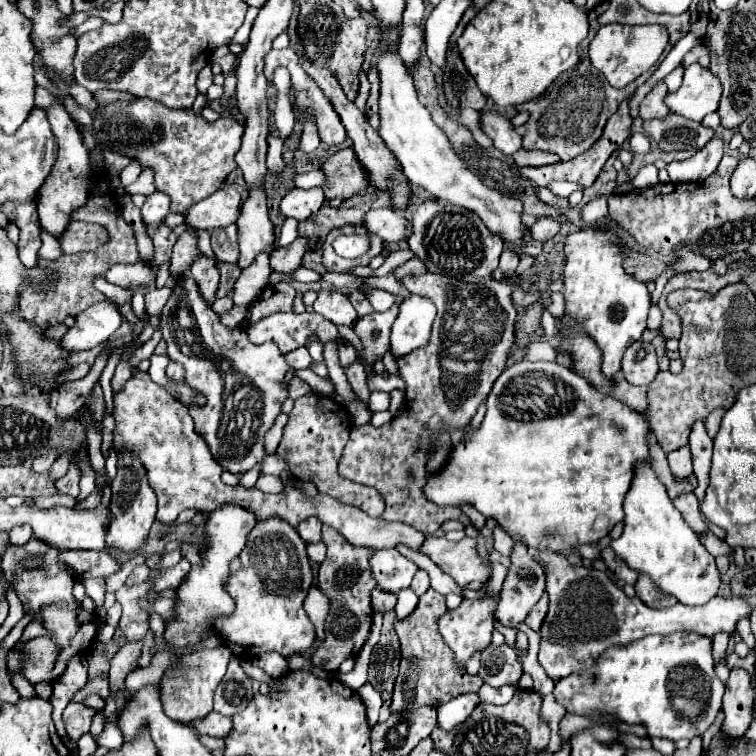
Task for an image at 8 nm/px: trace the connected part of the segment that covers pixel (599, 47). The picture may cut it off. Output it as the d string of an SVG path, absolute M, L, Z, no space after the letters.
M606 24L598 30L596 38L590 44L592 66L598 68L614 88L624 88L644 74L650 66L656 64L660 54L668 44L668 32L662 26L624 26L624 24Z

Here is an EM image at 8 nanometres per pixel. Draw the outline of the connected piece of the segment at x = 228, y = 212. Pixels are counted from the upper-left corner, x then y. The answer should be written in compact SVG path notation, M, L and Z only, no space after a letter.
M224 186L216 190L216 194L192 204L182 212L184 222L190 228L224 228L236 222L236 214L240 212L240 192L234 186Z

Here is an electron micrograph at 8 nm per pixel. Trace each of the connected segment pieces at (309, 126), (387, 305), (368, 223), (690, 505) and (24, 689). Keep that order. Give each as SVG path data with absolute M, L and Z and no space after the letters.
M312 118L306 120L304 124L304 130L302 130L302 136L300 136L300 150L302 152L314 152L318 148L320 140L318 140L318 132L316 132L316 124Z
M372 288L372 290L366 290L366 296L368 296L370 304L374 306L374 310L378 310L378 312L390 310L394 306L394 302L396 302L396 296L386 292L386 290L374 290Z
M378 208L378 210L370 210L364 216L362 226L370 232L380 236L384 242L398 242L406 236L406 232L410 230L408 220L402 214L396 214L396 210L390 208Z
M680 494L676 500L674 500L674 506L680 510L680 514L684 516L686 524L694 530L694 532L704 532L706 530L706 524L698 512L698 500L694 494Z
M17 673L15 676L11 676L11 682L13 686L18 690L18 693L23 698L34 698L37 696L36 691L30 682L26 680L21 673Z

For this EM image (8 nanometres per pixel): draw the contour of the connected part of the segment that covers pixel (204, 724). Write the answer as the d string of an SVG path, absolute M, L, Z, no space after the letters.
M210 712L204 718L194 722L194 728L198 734L206 734L206 736L216 736L216 738L224 738L224 734L228 734L228 730L232 728L232 720L228 716L222 716L218 712Z

